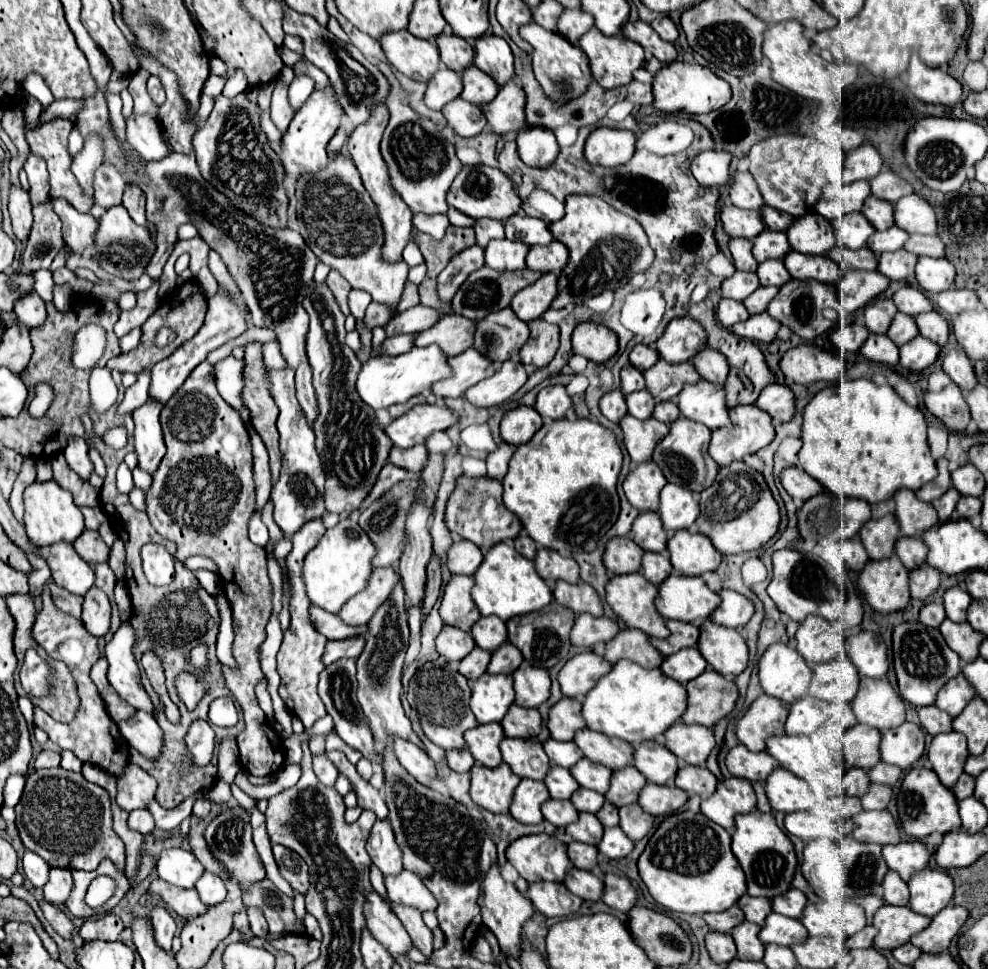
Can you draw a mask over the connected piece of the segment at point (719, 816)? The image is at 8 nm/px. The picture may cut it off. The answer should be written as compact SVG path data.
M736 777L718 783L716 791L702 801L702 813L728 833L734 833L734 815L750 813L754 807L756 795L750 781Z

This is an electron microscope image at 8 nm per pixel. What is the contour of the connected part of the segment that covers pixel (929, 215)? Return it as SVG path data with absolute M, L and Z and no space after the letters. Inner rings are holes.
M916 193L900 199L894 205L894 219L896 219L896 225L910 235L912 233L936 235L936 229L938 229L934 209L928 205L926 199L922 199Z

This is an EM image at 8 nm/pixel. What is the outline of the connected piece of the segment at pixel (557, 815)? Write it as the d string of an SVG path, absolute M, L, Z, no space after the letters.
M550 799L542 807L544 819L550 821L554 827L566 827L578 819L578 811L570 801L558 801Z

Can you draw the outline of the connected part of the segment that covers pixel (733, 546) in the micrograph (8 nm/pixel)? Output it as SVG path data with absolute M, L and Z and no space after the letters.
M734 461L720 467L716 481L700 493L700 517L696 525L722 555L734 555L762 549L778 531L780 511L762 473L748 467L744 461Z

